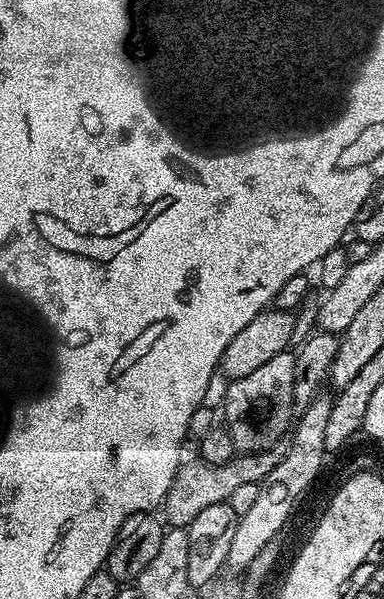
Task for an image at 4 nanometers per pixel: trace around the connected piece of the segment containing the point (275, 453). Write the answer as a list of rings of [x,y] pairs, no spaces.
[[[278,445],[266,451],[258,451],[256,455],[238,454],[236,457],[228,459],[223,465],[214,465],[214,463],[204,461],[182,462],[177,469],[171,489],[165,494],[164,522],[169,527],[188,528],[189,523],[195,521],[195,517],[199,517],[199,513],[203,513],[203,509],[207,509],[207,505],[226,502],[231,497],[231,493],[235,493],[235,489],[239,489],[239,485],[260,483],[271,473],[271,469],[275,469],[275,465],[279,465],[279,461],[283,461],[284,456],[285,447]]]

